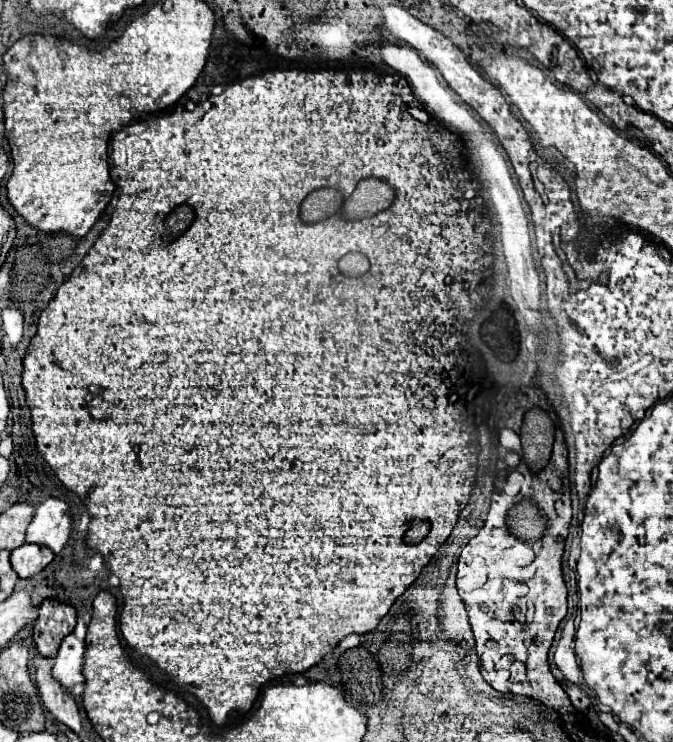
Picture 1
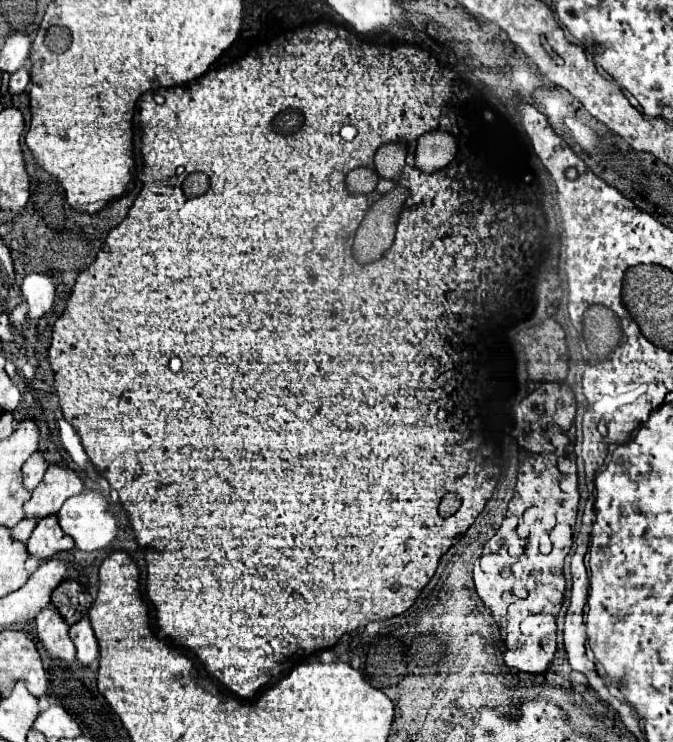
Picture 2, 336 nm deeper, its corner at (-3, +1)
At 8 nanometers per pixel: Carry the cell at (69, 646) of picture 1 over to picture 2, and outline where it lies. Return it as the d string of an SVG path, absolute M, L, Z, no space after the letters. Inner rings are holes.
M83 617L81 621L73 623L69 629L69 635L77 647L79 663L91 665L99 657L99 645L97 645L97 639L95 639L95 633L93 633L89 619Z

